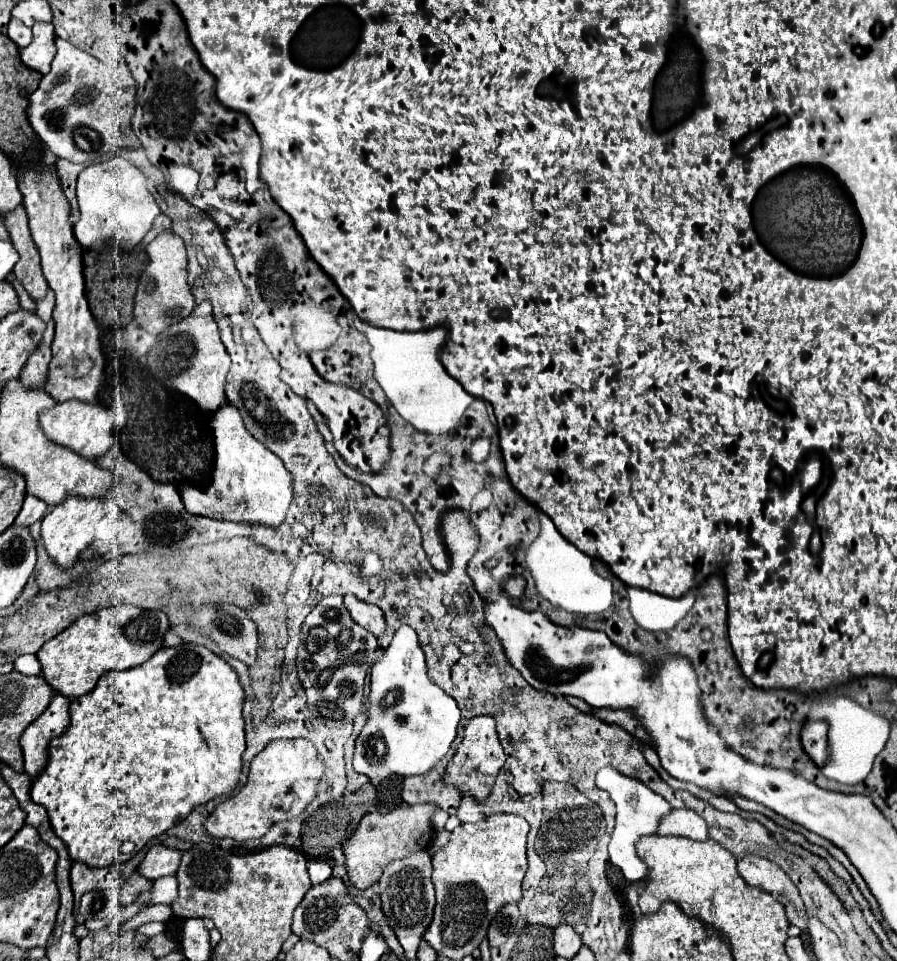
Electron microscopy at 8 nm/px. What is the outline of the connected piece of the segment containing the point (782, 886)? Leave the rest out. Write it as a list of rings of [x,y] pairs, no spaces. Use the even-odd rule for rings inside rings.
[[[745,854],[743,858],[737,860],[737,868],[747,884],[761,886],[763,890],[767,890],[775,896],[783,894],[795,904],[795,908],[805,910],[803,900],[795,888],[795,884],[789,880],[789,876],[775,862],[765,860],[761,856],[755,856],[755,854]]]

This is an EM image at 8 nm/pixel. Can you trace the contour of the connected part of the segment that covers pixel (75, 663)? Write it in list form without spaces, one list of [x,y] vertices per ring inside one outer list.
[[[111,606],[81,616],[65,632],[41,646],[41,652],[37,652],[43,668],[41,676],[55,688],[55,692],[67,698],[77,698],[91,692],[105,672],[129,670],[149,660],[159,648],[163,648],[163,634],[167,628],[169,620],[165,612],[143,610],[137,606]]]

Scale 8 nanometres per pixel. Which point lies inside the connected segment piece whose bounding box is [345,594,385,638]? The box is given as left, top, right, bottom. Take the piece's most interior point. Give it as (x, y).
(367, 615)

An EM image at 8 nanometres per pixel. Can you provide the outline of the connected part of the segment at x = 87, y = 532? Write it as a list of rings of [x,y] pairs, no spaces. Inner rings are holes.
[[[69,494],[61,504],[53,506],[53,510],[43,518],[41,538],[45,542],[49,556],[59,566],[73,566],[79,560],[81,550],[91,546],[95,524],[103,516],[105,516],[105,500],[101,500],[101,498],[81,498],[81,496]]]

